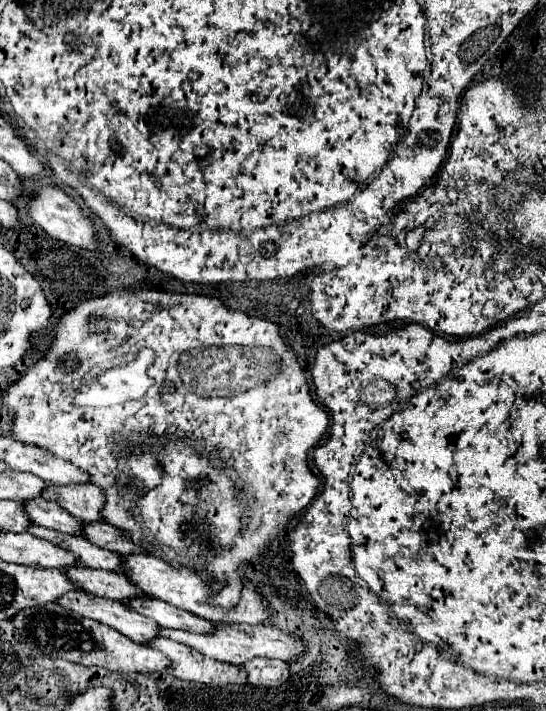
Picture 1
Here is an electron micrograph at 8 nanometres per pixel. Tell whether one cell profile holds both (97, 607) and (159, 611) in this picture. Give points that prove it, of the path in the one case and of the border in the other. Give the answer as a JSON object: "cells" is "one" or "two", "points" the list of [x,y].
{"cells":"two","points":[[124,601],[131,610],[138,611],[139,614],[157,622],[158,627]]}

